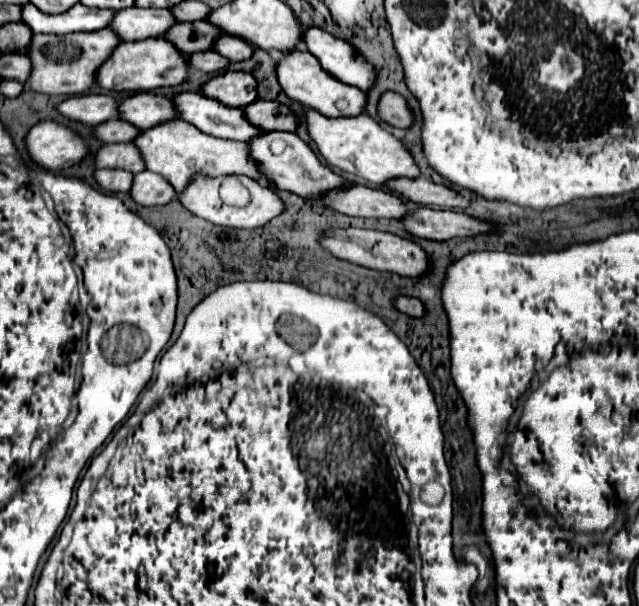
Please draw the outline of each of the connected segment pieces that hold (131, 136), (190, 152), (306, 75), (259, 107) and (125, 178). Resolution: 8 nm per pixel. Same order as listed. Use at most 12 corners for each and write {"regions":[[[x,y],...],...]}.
{"regions":[[[127,120],[95,126],[103,142],[133,142],[141,128]],[[185,120],[143,130],[135,146],[181,194],[195,174],[275,184],[249,144]],[[311,52],[279,60],[291,100],[323,116],[359,116],[367,94],[339,82]],[[257,100],[243,108],[263,130],[295,132],[299,120],[279,104]],[[121,168],[95,172],[101,188],[127,194],[133,174]]]}

